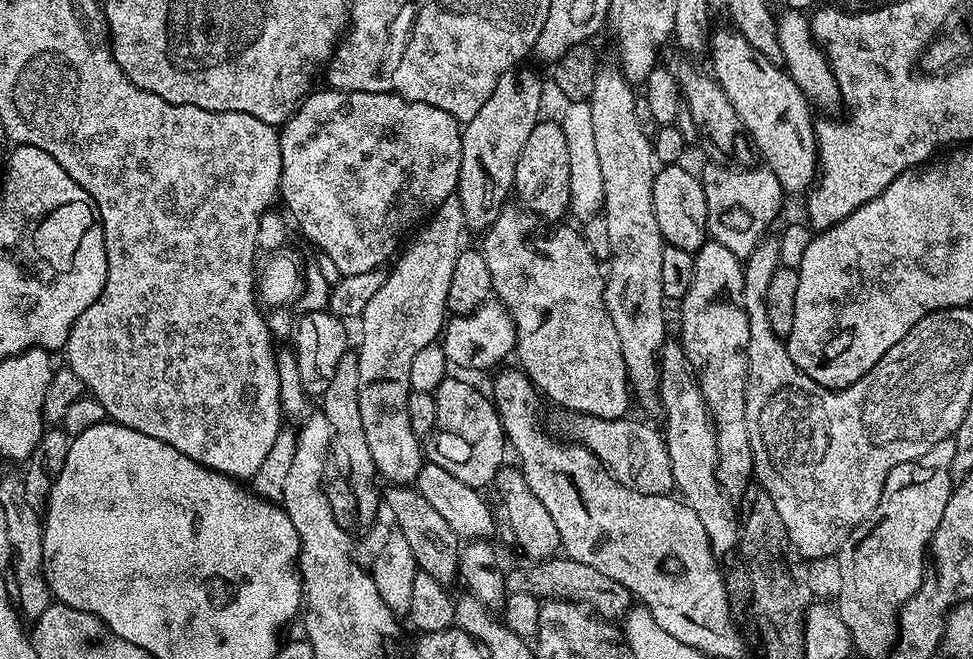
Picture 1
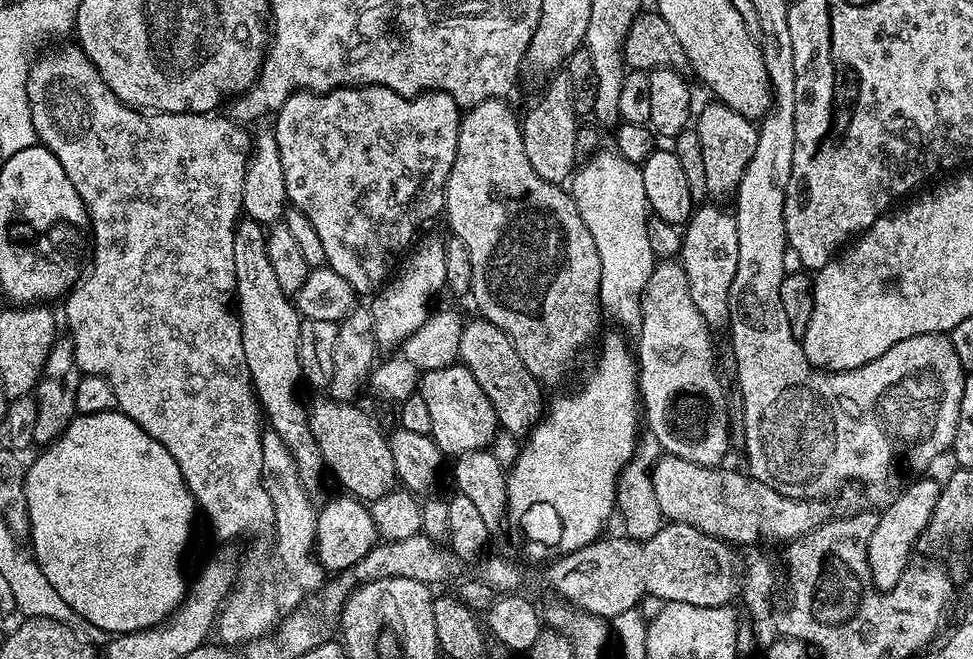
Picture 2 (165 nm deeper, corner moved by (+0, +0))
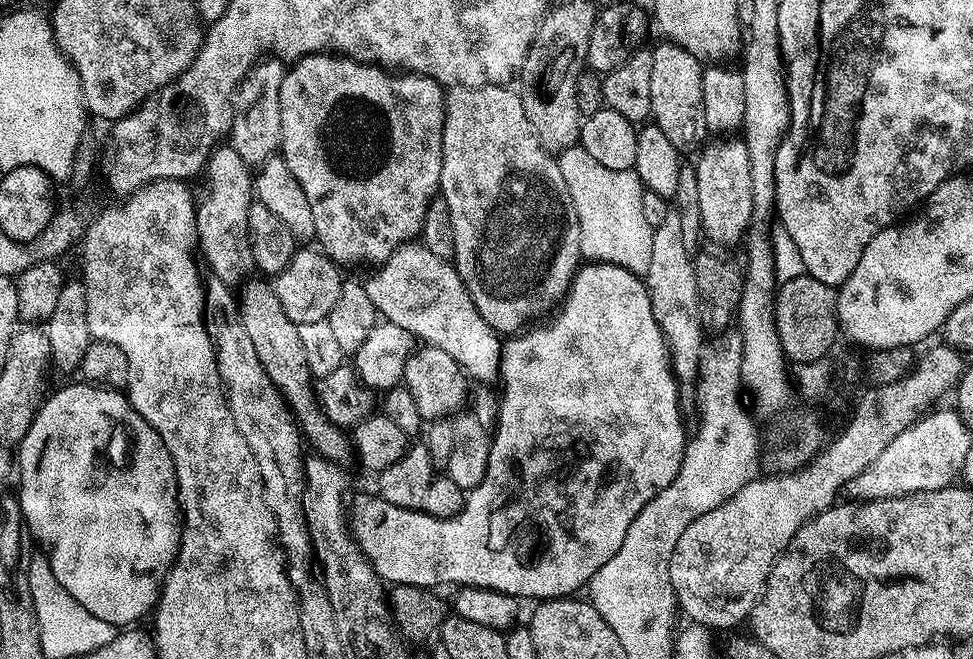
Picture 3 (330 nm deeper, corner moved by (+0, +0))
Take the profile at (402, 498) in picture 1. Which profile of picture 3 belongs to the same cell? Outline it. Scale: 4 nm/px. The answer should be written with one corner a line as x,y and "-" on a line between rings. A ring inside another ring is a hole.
271,283
246,284
238,292
238,311
246,335
258,354
258,362
262,362
266,374
270,374
270,382
274,382
285,404
296,417
303,439
310,446
312,443
311,449
338,465
347,465
347,460
352,460
354,456
353,441
341,425
330,422
320,411
320,401
316,399
314,391
314,377
310,366
306,366
302,342
298,339
298,324
286,318
286,310
282,310
282,302
278,302
275,287

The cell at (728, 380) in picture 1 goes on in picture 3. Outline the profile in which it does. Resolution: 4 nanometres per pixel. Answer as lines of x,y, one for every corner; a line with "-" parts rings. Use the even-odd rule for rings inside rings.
724,138
721,144
712,144
708,153
696,164
696,208
700,211
700,228
704,236
716,248
732,248
749,231
748,222
753,219
752,191
750,190
750,158
743,139

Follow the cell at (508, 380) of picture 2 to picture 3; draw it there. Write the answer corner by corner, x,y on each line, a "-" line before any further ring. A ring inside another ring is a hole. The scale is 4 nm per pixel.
413,242
394,250
394,254
390,254
390,258
373,272
376,273
369,280
363,281
364,289
370,294
370,302
374,302
377,313
387,323
402,326
417,339
426,339
423,341
433,348
446,350
446,354
450,354
450,358
454,358
477,385
488,386
499,381
501,337
488,325
486,318
478,314
478,306
474,306
474,298
470,298
470,290
466,290
455,263
437,258
426,250
424,244

